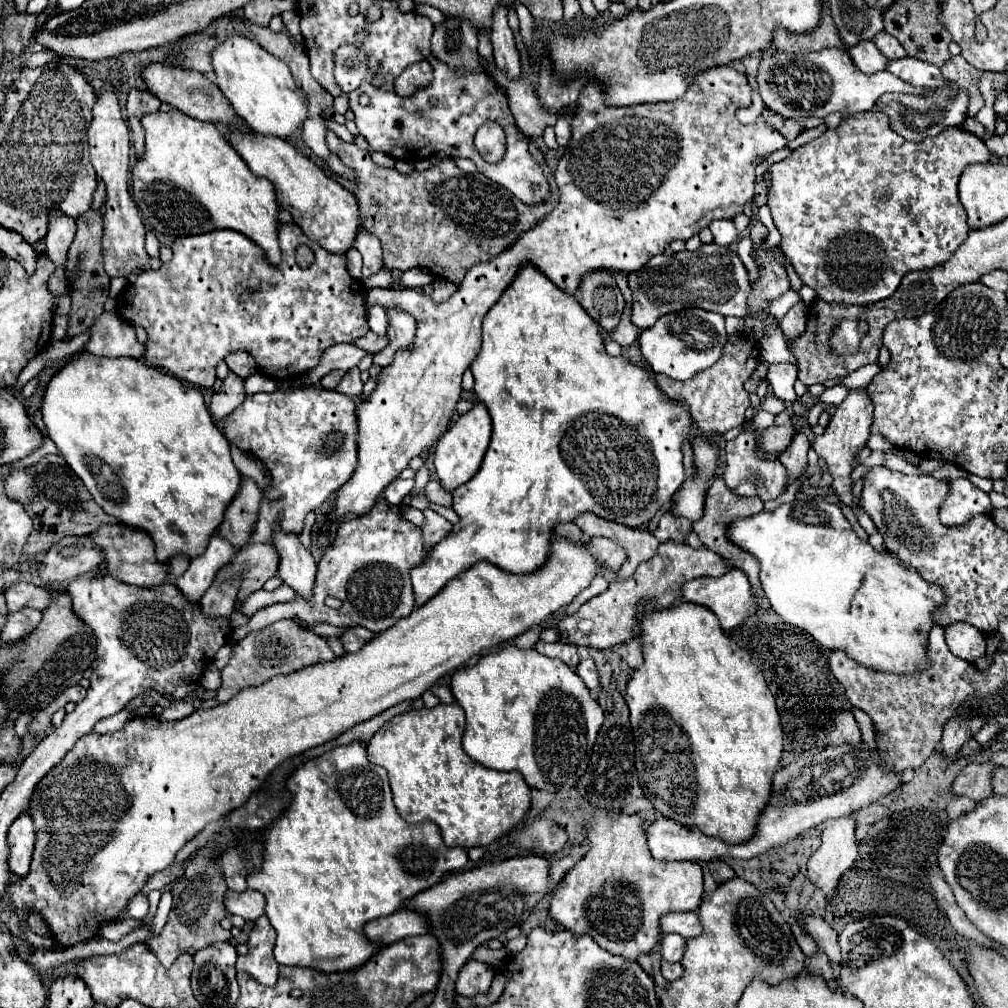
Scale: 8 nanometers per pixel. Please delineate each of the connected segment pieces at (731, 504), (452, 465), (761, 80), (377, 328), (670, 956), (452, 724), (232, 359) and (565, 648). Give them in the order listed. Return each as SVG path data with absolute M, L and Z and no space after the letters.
M713 478L713 484L711 484L711 488L709 488L709 492L707 492L705 514L703 514L701 520L693 522L695 534L699 536L699 540L701 540L709 550L713 550L715 554L719 554L719 556L729 564L729 568L739 568L739 570L745 572L745 576L747 576L749 582L751 582L751 588L753 588L753 594L755 594L755 596L759 596L759 592L761 592L761 584L759 584L759 576L757 576L757 574L759 574L759 564L757 564L755 558L751 558L747 552L741 552L737 546L733 546L733 544L725 538L725 534L727 534L727 524L729 524L733 518L753 516L753 514L757 514L757 512L761 512L761 510L763 510L763 502L761 502L759 496L739 496L739 494L735 494L733 490L727 490L723 478Z
M477 402L467 414L459 416L459 420L439 438L435 446L435 472L439 476L441 486L447 492L453 492L457 486L469 482L477 474L485 450L489 446L489 440L491 440L491 418L485 404L481 402Z
M825 48L821 52L805 52L805 56L787 54L783 50L775 50L773 54L763 52L759 62L757 86L765 108L783 116L783 118L825 118L831 112L841 114L857 114L873 108L877 98L885 92L899 94L919 94L927 96L929 92L919 86L911 86L901 78L895 78L891 72L883 74L863 74L855 68L851 56L843 48Z
M371 306L367 316L369 316L369 326L375 334L387 334L387 314L383 306Z
M665 934L661 940L661 954L667 962L679 962L685 952L685 938L679 934Z
M457 702L409 710L391 718L375 732L367 744L367 758L371 764L383 766L387 770L395 806L409 824L415 826L421 822L435 822L447 846L489 846L525 818L531 808L531 790L525 786L525 780L519 772L489 770L465 754L461 744L465 721L465 712Z
M241 350L241 352L231 352L231 354L225 358L225 362L227 362L229 370L231 370L233 374L237 374L239 378L243 378L243 380L257 372L255 360L251 358L251 354L247 354L247 352L243 352L243 350Z
M537 642L535 646L537 652L541 652L543 656L549 656L549 658L559 658L563 660L569 668L577 668L579 664L579 656L577 656L577 646L571 646L571 644L565 644L565 642L553 642L553 644L545 644L545 642Z

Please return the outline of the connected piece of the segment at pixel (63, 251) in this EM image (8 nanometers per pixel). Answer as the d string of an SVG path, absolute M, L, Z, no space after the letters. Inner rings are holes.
M53 210L51 212L51 222L49 222L49 234L45 236L45 246L47 246L47 256L53 260L55 270L65 270L67 262L67 246L75 238L75 220Z

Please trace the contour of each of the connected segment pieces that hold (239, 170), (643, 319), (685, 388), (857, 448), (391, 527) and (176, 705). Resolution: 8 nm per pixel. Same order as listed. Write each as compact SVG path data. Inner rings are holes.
M169 110L167 114L157 112L143 116L143 128L147 136L145 158L137 160L133 166L133 196L145 218L145 224L165 236L167 244L181 236L205 234L217 228L229 228L245 234L259 248L263 248L267 262L277 266L281 262L279 250L279 204L275 196L275 186L267 178L255 178L243 158L229 146L223 132L211 122L199 122L183 112Z
M703 244L699 250L689 252L665 252L643 268L629 274L629 288L633 292L631 320L639 330L651 328L661 316L683 308L703 308L723 316L747 318L753 312L747 306L751 294L751 282L737 252L729 246Z
M739 336L739 340L727 342L723 348L721 358L709 366L707 370L701 370L699 374L695 374L691 380L687 382L679 382L673 380L669 376L661 376L657 374L657 386L673 400L683 400L689 404L691 408L691 416L695 426L701 432L717 432L717 434L725 434L727 430L741 426L745 420L745 410L749 408L749 394L743 388L743 382L755 372L759 364L759 348L753 340Z
M851 390L847 400L837 406L829 426L825 428L825 434L815 438L815 442L813 442L813 450L819 454L819 458L823 458L829 474L833 476L833 482L831 482L833 494L849 508L859 506L853 496L851 472L853 472L853 464L857 462L857 454L867 446L867 440L871 436L869 428L871 428L871 402L867 402L867 392Z
M379 498L369 514L339 526L333 546L325 550L321 562L317 564L317 578L311 598L297 594L291 602L261 608L243 628L233 630L233 638L243 638L247 632L261 630L283 618L299 618L307 626L327 622L333 626L363 626L373 632L383 632L399 618L405 618L413 612L415 598L409 570L411 566L417 566L423 556L425 548L421 528L405 520L399 506ZM327 596L339 598L343 606L339 610L325 606Z
M173 700L171 706L161 712L159 718L165 720L165 722L173 722L173 720L187 718L189 714L193 714L193 710L195 710L195 706L193 706L191 700Z

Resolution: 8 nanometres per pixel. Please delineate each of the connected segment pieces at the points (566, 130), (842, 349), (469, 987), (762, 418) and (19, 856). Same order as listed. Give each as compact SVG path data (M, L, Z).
M559 116L557 124L555 124L555 136L557 136L557 144L559 146L567 146L567 142L571 140L571 128L569 128L569 120Z
M841 320L829 338L831 352L837 356L849 356L859 350L861 338L867 334L867 322L863 320Z
M471 960L463 970L459 972L457 978L457 994L461 996L477 996L477 994L487 994L493 982L493 968L485 962Z
M757 410L757 414L755 414L755 430L757 430L757 434L763 432L765 428L769 428L773 424L773 418L775 418L773 414L769 414L765 410Z
M21 814L9 828L9 868L15 876L23 876L29 870L33 848L35 848L35 826L29 814Z

